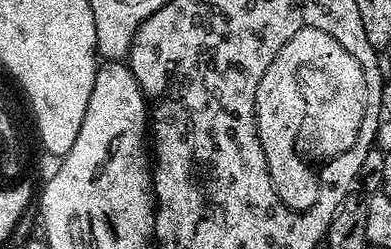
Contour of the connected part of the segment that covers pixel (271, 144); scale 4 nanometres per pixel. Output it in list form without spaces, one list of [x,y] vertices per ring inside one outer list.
[[[306,26],[296,32],[296,36],[292,36],[292,40],[284,44],[284,48],[280,48],[280,52],[276,52],[276,60],[268,64],[268,72],[260,76],[254,115],[260,148],[268,164],[270,185],[276,188],[281,205],[299,212],[313,208],[319,189],[315,182],[315,173],[309,170],[309,162],[317,158],[336,156],[337,151],[348,151],[350,145],[360,139],[362,126],[366,122],[368,102],[366,69],[358,63],[356,56],[352,56],[352,52],[348,52],[348,48],[344,48],[344,44],[340,44],[328,32]]]

